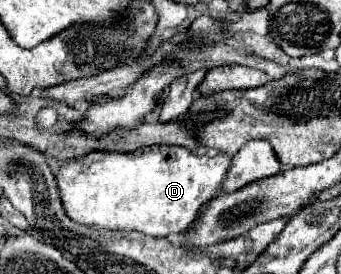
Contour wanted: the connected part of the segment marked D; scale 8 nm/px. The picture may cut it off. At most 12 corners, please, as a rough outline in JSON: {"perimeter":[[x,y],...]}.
{"perimeter":[[155,145],[55,171],[71,221],[167,237],[231,157]]}

